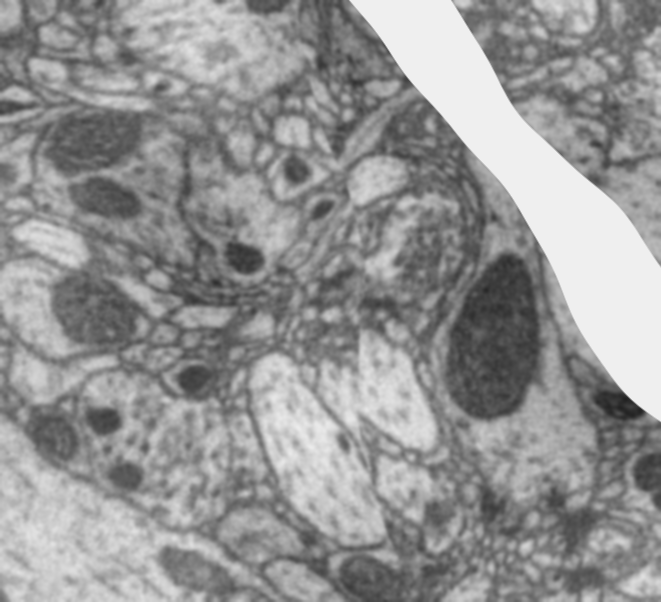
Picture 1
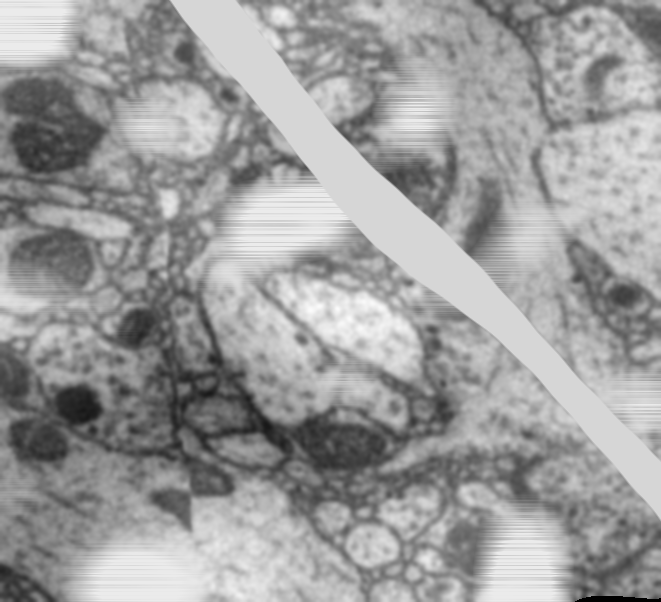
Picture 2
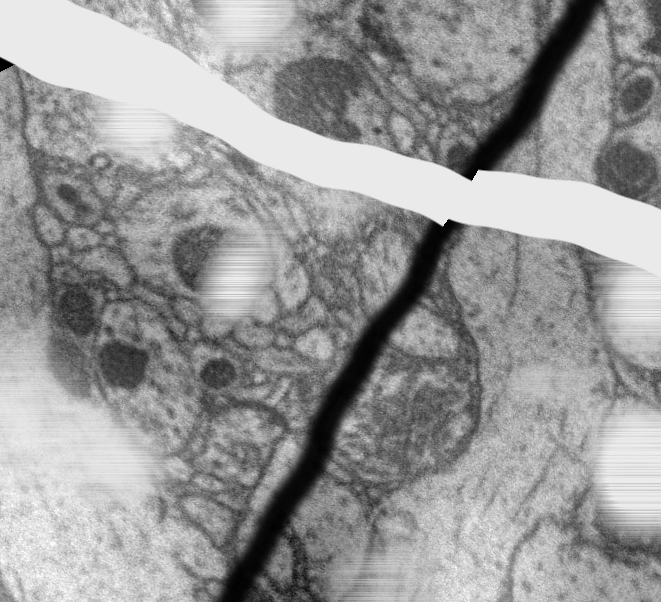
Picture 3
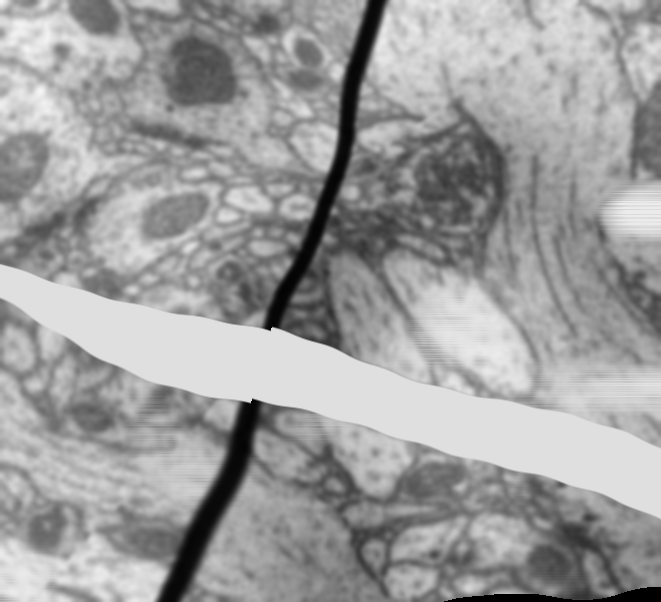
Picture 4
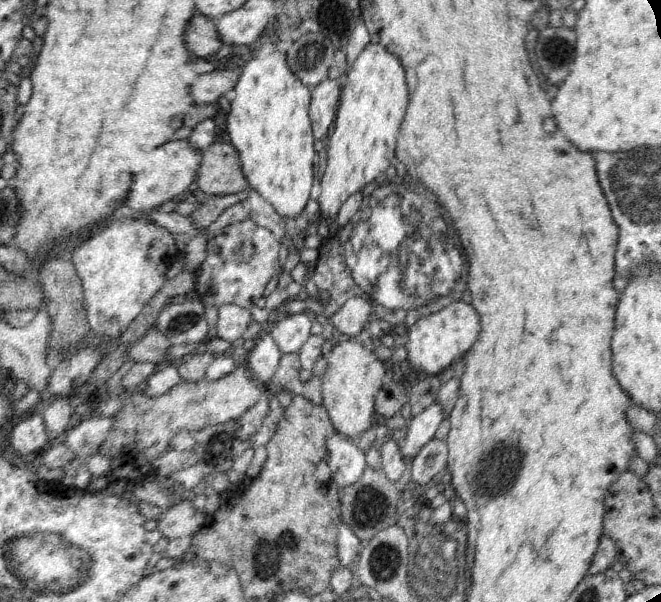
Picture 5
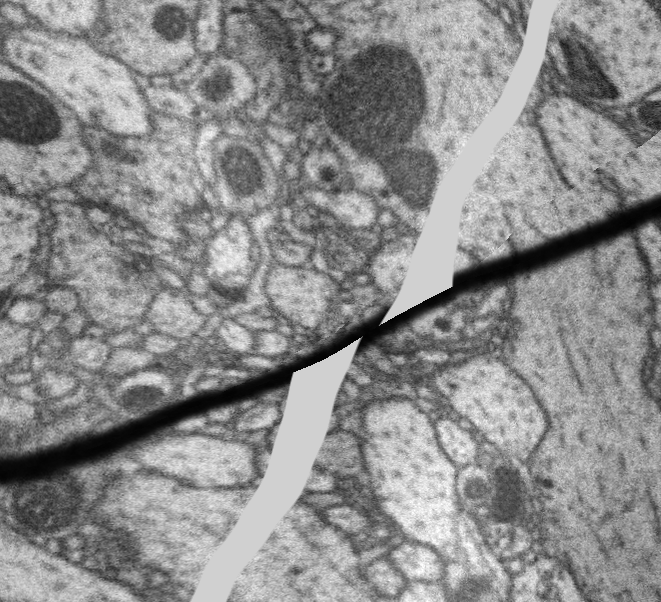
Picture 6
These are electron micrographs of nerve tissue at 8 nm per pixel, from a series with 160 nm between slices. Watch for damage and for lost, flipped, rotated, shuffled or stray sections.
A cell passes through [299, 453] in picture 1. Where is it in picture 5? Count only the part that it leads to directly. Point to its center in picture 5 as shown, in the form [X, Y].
[271, 126]

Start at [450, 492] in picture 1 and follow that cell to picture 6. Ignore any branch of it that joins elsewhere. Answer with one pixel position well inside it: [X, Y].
[460, 446]

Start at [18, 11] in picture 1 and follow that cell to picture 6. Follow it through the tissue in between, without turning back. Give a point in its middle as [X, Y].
[101, 90]

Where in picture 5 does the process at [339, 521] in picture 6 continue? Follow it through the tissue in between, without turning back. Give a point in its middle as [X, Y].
[207, 89]

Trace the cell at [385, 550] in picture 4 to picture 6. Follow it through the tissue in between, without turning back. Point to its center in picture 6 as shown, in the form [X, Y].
[387, 580]

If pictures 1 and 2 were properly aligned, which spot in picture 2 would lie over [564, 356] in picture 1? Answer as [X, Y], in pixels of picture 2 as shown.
[558, 238]

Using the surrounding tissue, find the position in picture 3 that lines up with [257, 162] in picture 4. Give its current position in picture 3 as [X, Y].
[332, 269]

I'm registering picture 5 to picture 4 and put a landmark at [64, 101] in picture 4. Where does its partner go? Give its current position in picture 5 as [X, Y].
[120, 587]

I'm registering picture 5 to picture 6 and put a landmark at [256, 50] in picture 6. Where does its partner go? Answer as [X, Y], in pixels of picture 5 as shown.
[425, 578]

